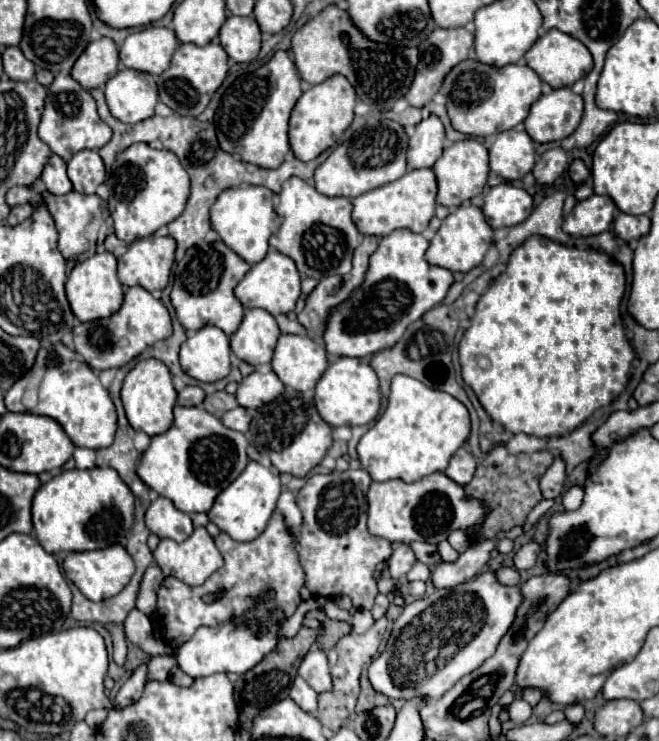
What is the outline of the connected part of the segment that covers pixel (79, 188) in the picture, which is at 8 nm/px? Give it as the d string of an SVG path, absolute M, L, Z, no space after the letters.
M80 150L68 162L68 178L74 190L80 194L94 194L96 188L104 182L104 176L104 162L94 150Z

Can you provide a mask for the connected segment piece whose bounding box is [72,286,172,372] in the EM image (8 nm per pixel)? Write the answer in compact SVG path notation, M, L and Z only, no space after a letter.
M132 286L126 288L124 304L116 314L112 314L110 318L102 318L98 324L96 322L78 324L72 330L72 334L74 334L76 352L84 358L88 366L92 366L98 372L98 370L120 368L128 364L146 346L168 338L172 334L172 324L170 324L170 314L160 300L156 300L148 290L140 286Z

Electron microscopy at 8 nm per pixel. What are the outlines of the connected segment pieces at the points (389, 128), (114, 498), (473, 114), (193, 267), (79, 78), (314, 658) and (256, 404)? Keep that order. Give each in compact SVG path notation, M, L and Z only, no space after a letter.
M380 120L374 128L360 128L354 140L344 140L314 172L316 190L324 196L356 198L406 174L408 136L394 120Z
M114 468L64 470L42 484L32 500L32 524L48 554L98 550L120 542L132 526L134 496Z
M464 60L448 72L440 92L448 96L448 116L454 130L466 136L486 138L524 122L532 102L536 102L540 96L540 86L542 80L528 66L508 64L496 68L478 60Z
M224 242L194 246L186 250L184 258L176 264L174 286L170 294L178 322L188 332L196 332L202 326L216 326L226 336L234 334L244 316L244 308L234 296L234 286L244 278L248 270L250 264L246 264Z
M100 38L88 44L72 66L72 78L84 88L92 90L106 84L118 72L118 50L110 38Z
M314 646L310 648L310 652L304 656L298 674L316 690L316 692L324 692L330 688L330 672L328 672L328 660L326 654Z
M252 372L248 374L236 390L236 402L244 408L260 408L268 402L272 402L280 392L284 390L284 384L278 380L274 372Z

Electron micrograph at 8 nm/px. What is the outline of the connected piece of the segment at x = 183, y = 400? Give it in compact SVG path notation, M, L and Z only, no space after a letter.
M186 386L184 390L178 392L178 404L180 406L202 406L204 400L204 390L198 386Z

